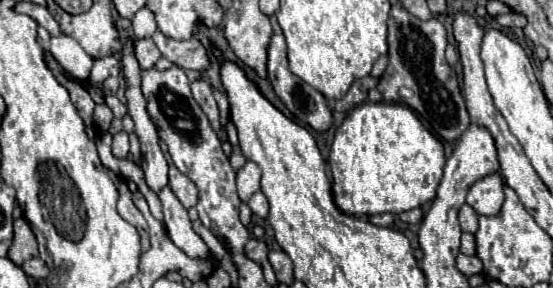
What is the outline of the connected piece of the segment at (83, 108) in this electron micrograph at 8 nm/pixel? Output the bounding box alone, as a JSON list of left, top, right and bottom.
[57,73,95,127]

